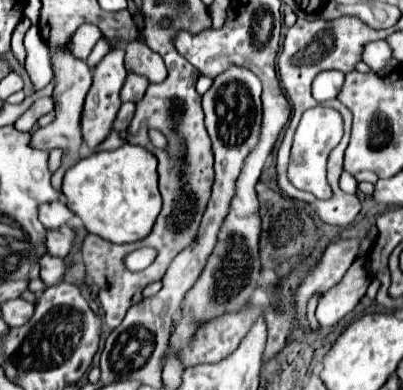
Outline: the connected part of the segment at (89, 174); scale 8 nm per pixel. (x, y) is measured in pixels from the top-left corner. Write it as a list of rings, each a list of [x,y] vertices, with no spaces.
[[[123,143],[119,149],[93,153],[79,159],[63,177],[67,207],[79,215],[89,233],[111,243],[135,243],[145,239],[161,211],[157,191],[157,159],[139,145]]]

